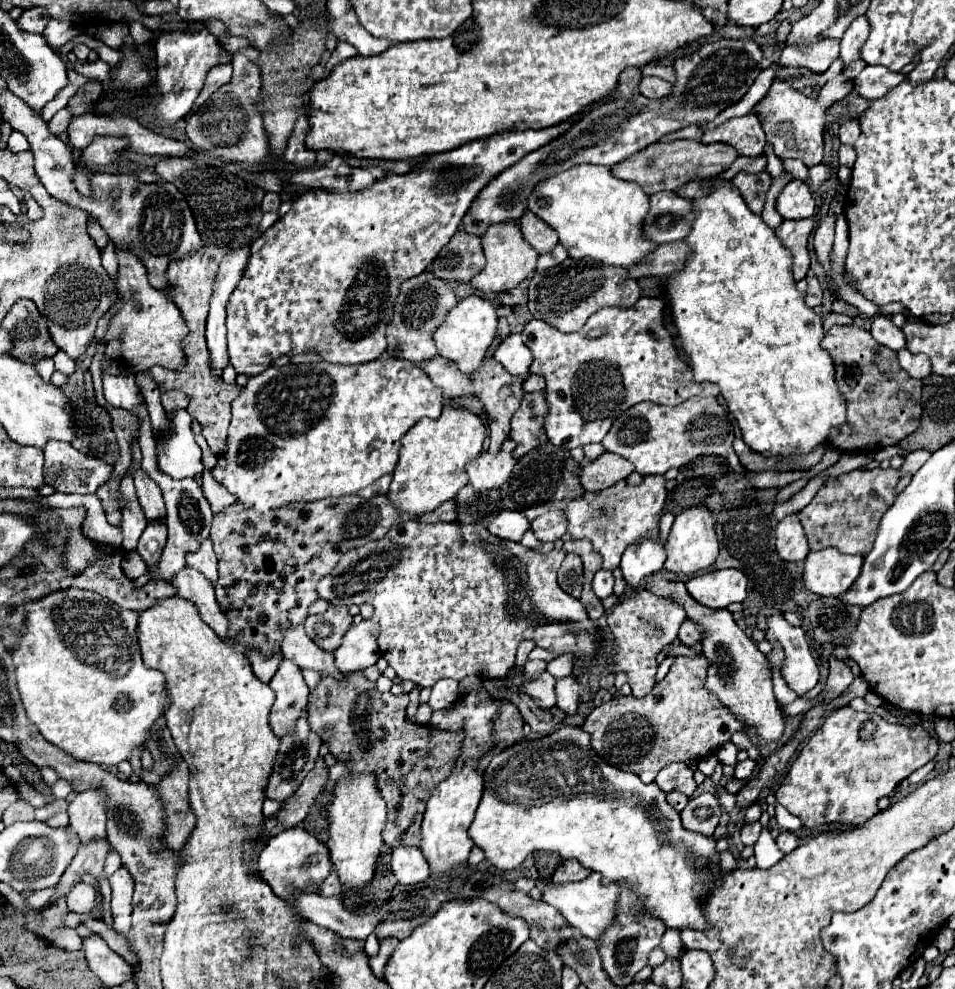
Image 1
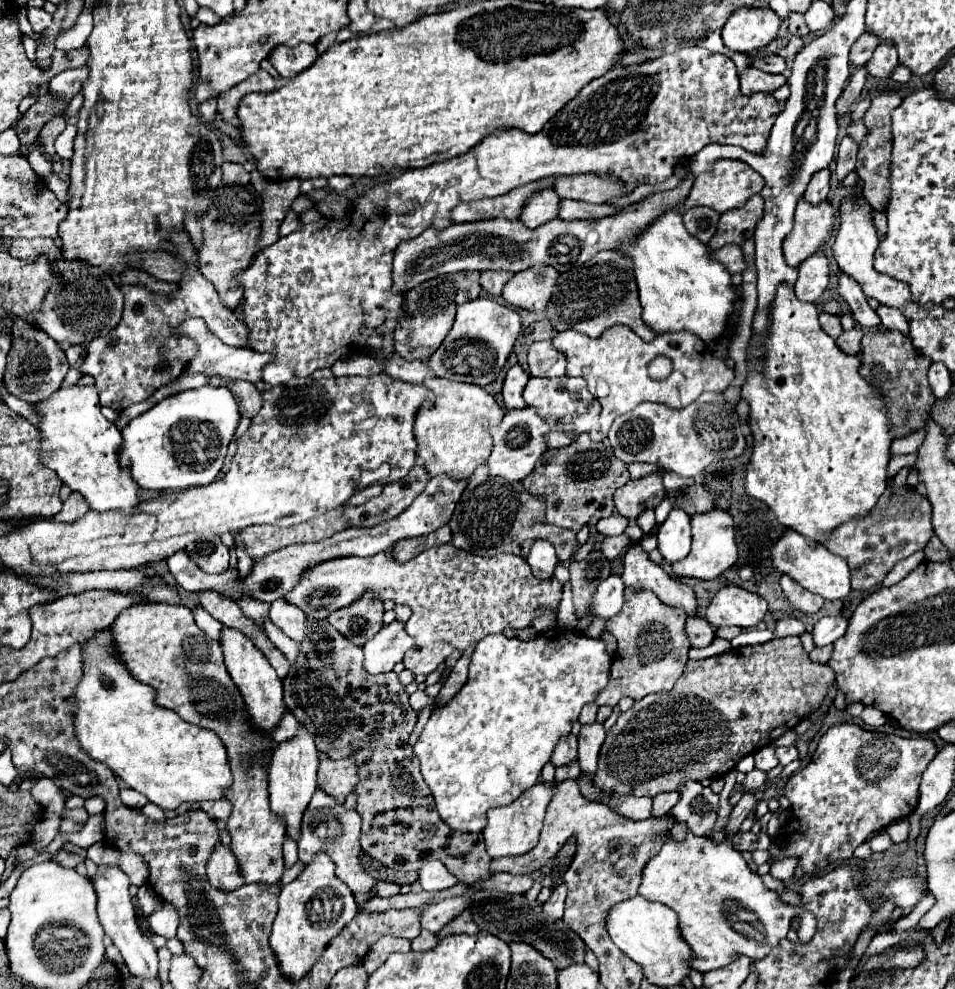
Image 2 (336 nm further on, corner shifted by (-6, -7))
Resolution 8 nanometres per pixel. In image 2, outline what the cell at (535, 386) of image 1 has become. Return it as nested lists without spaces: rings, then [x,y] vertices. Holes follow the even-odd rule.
[[[536,341],[528,349],[528,367],[532,377],[562,377],[566,375],[564,353],[552,347],[552,341]]]

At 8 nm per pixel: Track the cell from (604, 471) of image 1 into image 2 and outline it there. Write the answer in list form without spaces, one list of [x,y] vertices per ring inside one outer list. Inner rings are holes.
[[[658,473],[646,475],[642,479],[630,479],[624,487],[614,493],[616,511],[628,519],[636,519],[650,507],[658,507],[666,497],[662,477]]]

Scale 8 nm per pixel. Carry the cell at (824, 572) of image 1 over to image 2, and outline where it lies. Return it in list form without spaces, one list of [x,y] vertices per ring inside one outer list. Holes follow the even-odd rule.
[[[786,529],[786,533],[774,545],[770,559],[772,559],[772,565],[778,573],[792,577],[804,589],[808,589],[828,601],[842,599],[850,593],[850,571],[848,571],[846,561],[840,559],[838,555],[832,555],[824,545],[812,547],[802,535],[796,535],[796,531]]]

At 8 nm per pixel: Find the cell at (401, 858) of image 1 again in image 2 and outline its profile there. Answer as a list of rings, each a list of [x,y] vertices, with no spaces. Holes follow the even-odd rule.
[[[428,861],[418,873],[424,891],[444,891],[458,883],[458,879],[440,861]]]

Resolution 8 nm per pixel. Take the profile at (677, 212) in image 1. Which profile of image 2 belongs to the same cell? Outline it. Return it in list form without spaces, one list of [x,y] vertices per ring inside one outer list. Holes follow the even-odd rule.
[[[696,207],[688,213],[684,213],[682,219],[684,219],[684,225],[686,225],[688,233],[698,237],[702,243],[708,243],[712,239],[712,235],[716,233],[718,217],[720,217],[720,213],[716,213],[714,209]]]

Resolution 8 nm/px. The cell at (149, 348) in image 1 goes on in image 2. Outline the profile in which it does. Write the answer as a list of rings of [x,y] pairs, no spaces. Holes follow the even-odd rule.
[[[194,319],[194,325],[180,325],[178,329],[180,335],[188,335],[192,339],[196,339],[198,343],[198,355],[188,363],[186,371],[188,373],[204,373],[208,377],[212,375],[220,375],[232,381],[250,381],[256,383],[262,379],[262,369],[266,363],[272,363],[272,355],[268,353],[256,353],[252,349],[240,349],[240,347],[230,347],[226,345],[222,339],[218,339],[202,319]]]

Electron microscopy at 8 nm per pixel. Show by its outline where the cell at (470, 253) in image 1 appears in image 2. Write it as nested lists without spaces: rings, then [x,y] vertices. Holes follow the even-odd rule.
[[[484,271],[480,277],[480,283],[482,283],[484,291],[488,291],[494,297],[500,297],[502,289],[510,281],[510,277],[512,277],[512,273],[508,273],[508,271]]]

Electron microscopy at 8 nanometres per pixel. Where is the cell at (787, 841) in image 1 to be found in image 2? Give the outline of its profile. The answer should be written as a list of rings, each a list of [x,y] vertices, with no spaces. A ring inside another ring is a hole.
[[[792,857],[792,859],[782,859],[782,861],[778,861],[778,863],[772,863],[770,875],[772,875],[774,879],[778,879],[778,881],[788,881],[788,879],[792,879],[792,875],[794,875],[796,863],[798,863],[796,857]]]

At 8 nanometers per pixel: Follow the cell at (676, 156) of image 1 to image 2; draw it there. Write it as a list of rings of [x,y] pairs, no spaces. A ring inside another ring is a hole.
[[[576,175],[576,177],[556,177],[554,191],[560,195],[560,199],[604,203],[610,197],[622,195],[624,185],[614,177],[600,179],[596,175]]]

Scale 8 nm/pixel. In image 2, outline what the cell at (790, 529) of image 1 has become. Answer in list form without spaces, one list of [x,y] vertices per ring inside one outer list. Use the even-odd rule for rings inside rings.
[[[782,575],[780,587],[782,587],[784,595],[788,597],[788,601],[792,603],[792,607],[798,609],[798,611],[802,611],[802,613],[814,615],[814,613],[818,613],[820,607],[824,605],[824,599],[822,599],[822,597],[816,597],[814,593],[806,591],[806,589],[800,587],[794,579],[790,579],[788,575]]]

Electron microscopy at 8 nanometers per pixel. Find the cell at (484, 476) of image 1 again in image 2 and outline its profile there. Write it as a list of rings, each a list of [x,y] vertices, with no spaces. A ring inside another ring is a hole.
[[[524,407],[524,409],[508,411],[504,415],[502,423],[492,433],[494,449],[492,449],[492,455],[488,459],[490,473],[504,477],[506,481],[522,481],[526,475],[532,473],[538,459],[548,449],[546,435],[548,435],[548,423],[544,423],[544,419],[536,413],[536,409]]]

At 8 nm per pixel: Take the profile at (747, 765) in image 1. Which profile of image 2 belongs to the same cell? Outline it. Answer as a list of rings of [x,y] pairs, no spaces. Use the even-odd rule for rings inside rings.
[[[768,745],[768,747],[762,747],[760,751],[754,753],[754,759],[756,759],[756,769],[760,771],[770,771],[778,765],[778,759],[774,755],[774,745]]]

